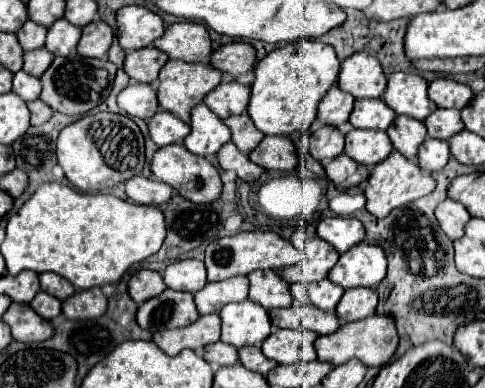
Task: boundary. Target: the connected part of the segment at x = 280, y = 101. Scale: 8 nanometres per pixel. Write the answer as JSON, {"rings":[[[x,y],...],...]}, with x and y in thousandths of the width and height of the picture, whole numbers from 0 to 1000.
{"rings":[[[616,103],[616,108],[625,108],[625,113],[596,108],[592,119],[563,129],[542,155],[534,155],[530,170],[526,170],[526,206],[518,216],[518,258],[513,258],[513,273],[509,273],[509,294],[518,299],[518,309],[526,314],[526,325],[542,345],[596,351],[604,340],[637,335],[649,299],[654,299],[654,268],[695,216],[703,160],[699,160],[687,119],[658,113],[658,103]]]}

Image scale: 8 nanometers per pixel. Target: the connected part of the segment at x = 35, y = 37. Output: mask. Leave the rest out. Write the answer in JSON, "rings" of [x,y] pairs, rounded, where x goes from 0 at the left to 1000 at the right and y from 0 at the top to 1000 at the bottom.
{"rings":[[[56,52],[43,77],[35,82],[39,113],[47,129],[76,129],[93,119],[93,93],[97,93],[97,72],[72,62],[68,52]]]}

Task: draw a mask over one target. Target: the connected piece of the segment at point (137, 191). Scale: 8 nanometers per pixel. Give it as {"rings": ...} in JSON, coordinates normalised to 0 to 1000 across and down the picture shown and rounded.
{"rings":[[[274,454],[270,464],[262,464],[258,495],[274,521],[307,526],[307,531],[340,526],[357,505],[357,485],[348,474],[299,454]]]}

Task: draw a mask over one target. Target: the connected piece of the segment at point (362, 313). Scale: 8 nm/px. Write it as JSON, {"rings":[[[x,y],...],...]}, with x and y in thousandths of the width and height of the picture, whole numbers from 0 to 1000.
{"rings":[[[720,742],[711,747],[699,789],[695,789],[695,814],[699,830],[724,830],[724,825],[748,825],[765,809],[773,809],[781,763],[769,742]]]}

